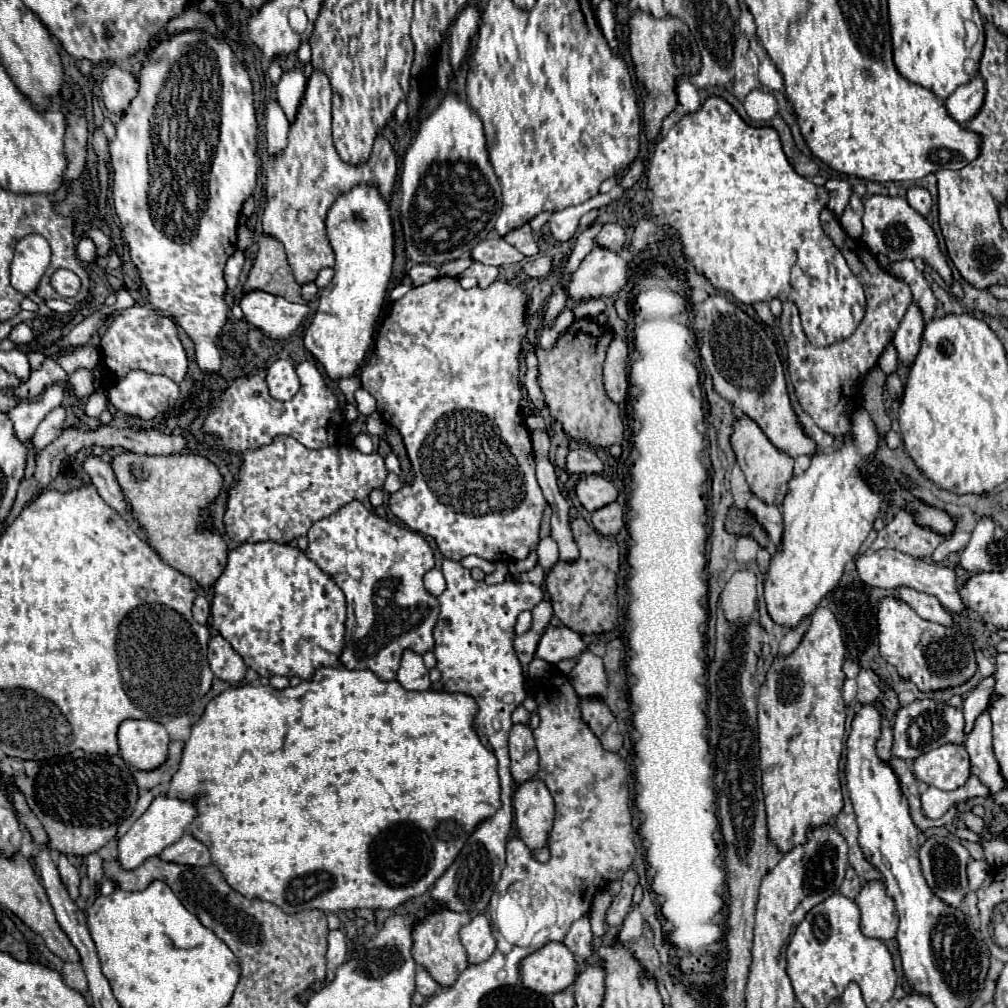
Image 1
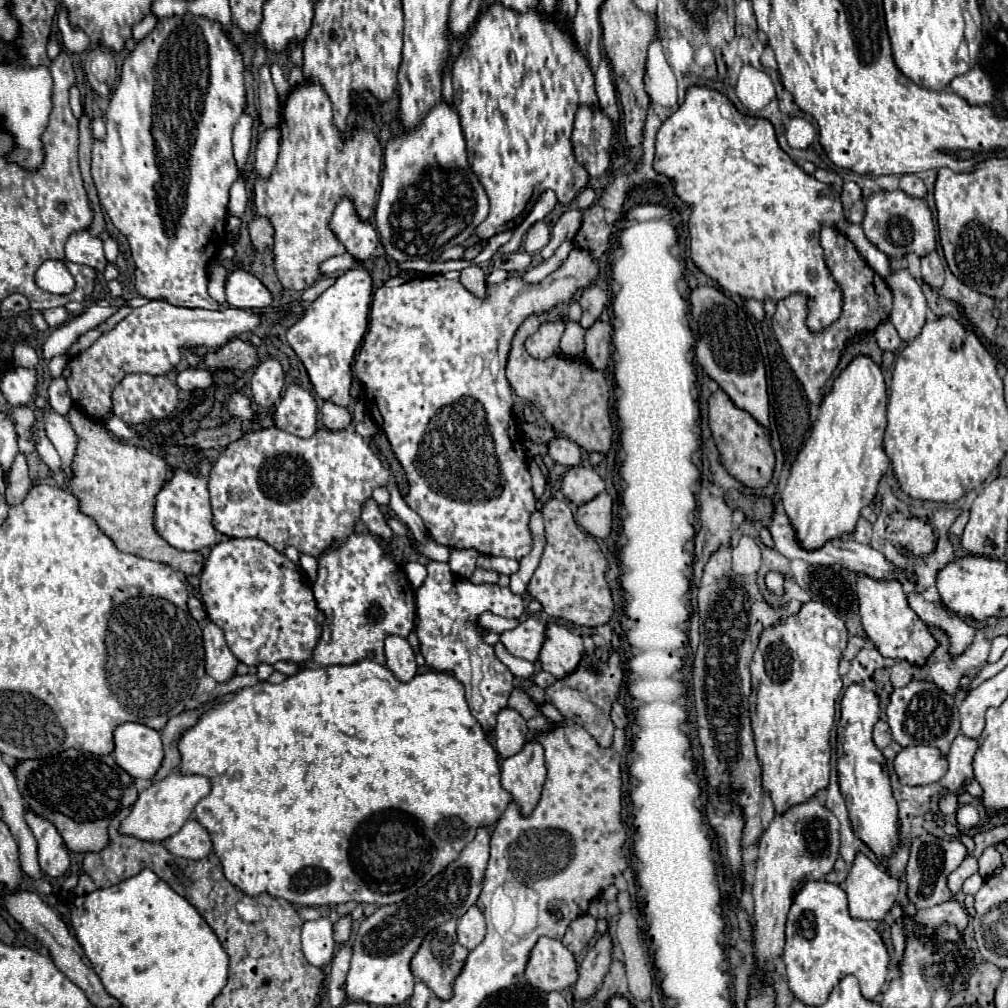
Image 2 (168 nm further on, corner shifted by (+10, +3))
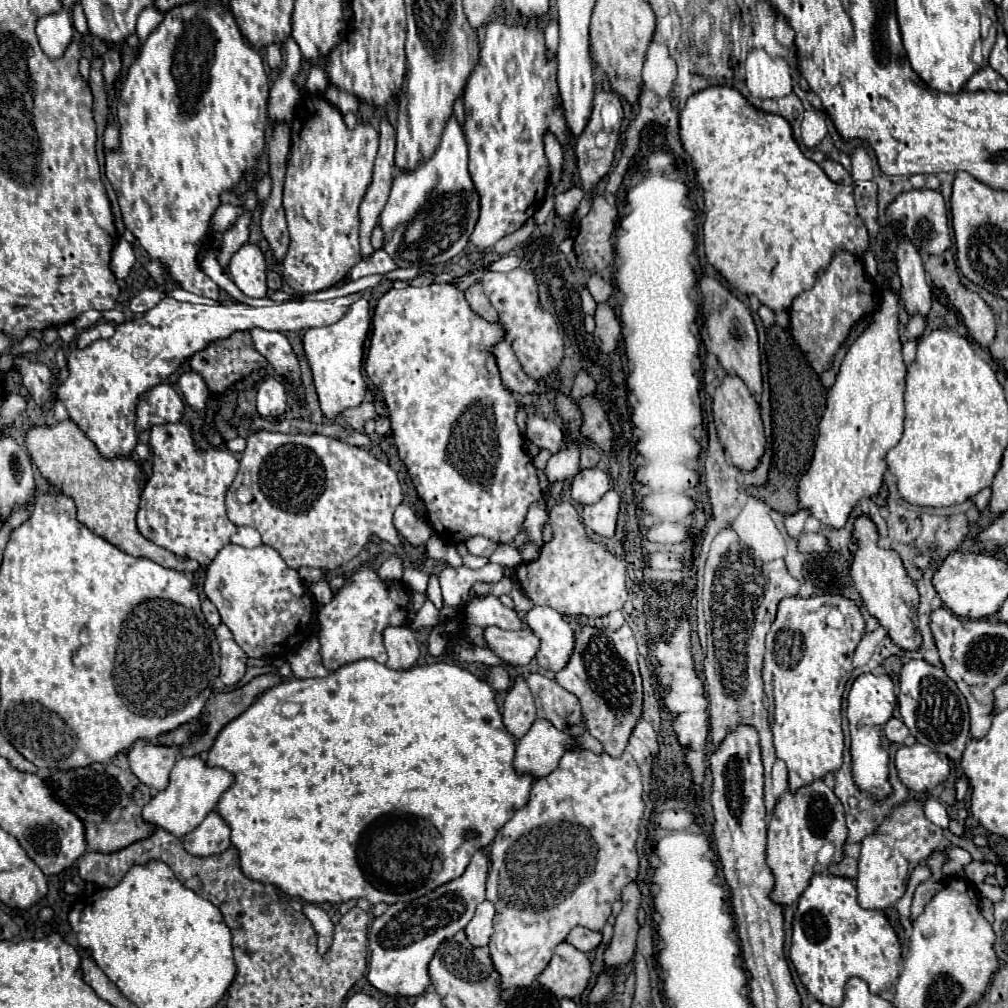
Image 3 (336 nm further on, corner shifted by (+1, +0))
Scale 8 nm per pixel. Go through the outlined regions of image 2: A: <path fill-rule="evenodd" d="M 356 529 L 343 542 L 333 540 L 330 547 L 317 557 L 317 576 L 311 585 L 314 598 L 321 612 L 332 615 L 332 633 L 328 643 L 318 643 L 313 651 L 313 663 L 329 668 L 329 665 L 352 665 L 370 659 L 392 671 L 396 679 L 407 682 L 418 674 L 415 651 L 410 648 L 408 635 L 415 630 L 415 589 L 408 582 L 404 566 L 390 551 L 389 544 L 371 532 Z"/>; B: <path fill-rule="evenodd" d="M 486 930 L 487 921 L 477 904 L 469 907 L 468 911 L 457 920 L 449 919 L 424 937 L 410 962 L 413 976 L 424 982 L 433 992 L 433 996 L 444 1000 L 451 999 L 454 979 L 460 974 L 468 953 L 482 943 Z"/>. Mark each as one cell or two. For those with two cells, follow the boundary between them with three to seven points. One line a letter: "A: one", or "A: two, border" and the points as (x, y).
A: two, border (406, 638), (397, 634), (390, 634), (384, 640), (385, 663)
B: two, border (457, 920), (456, 939), (468, 952)

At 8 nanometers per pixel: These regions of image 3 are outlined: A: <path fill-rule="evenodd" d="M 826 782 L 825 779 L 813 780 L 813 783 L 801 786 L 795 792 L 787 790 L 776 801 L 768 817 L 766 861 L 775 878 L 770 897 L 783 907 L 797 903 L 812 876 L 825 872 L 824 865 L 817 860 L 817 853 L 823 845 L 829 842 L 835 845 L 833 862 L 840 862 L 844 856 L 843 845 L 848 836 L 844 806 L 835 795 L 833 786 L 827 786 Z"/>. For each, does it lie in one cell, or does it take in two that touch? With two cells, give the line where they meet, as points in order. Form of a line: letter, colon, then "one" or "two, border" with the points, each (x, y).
A: one

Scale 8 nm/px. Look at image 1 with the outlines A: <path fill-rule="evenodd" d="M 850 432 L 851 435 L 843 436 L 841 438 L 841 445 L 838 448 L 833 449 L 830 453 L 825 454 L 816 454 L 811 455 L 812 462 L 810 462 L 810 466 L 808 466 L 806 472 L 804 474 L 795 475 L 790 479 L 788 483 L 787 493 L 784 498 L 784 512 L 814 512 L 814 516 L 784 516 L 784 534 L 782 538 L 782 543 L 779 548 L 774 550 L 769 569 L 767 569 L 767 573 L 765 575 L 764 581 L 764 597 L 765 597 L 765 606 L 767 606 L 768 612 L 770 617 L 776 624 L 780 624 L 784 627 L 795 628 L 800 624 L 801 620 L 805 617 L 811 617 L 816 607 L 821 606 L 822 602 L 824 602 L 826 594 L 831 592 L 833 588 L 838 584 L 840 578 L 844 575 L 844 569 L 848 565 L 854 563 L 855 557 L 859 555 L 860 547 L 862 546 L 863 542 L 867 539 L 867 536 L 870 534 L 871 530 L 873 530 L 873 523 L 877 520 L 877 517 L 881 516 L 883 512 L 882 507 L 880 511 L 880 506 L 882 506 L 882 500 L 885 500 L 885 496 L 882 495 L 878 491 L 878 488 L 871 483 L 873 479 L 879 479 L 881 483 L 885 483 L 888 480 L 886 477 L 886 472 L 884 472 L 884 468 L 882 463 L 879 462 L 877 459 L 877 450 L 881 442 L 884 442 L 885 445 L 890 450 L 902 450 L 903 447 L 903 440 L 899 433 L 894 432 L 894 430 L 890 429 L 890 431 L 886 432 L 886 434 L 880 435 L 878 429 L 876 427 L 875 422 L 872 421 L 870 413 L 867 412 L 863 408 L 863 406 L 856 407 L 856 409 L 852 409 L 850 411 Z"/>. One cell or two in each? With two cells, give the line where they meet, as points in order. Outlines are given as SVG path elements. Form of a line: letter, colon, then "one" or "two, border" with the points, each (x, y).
A: one

